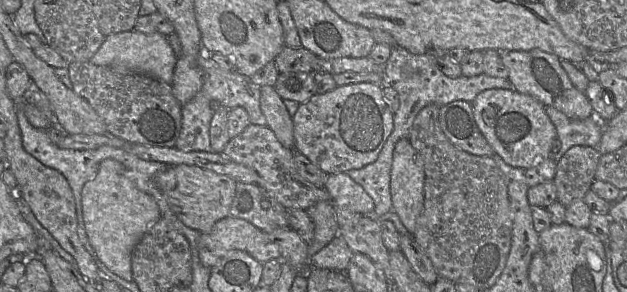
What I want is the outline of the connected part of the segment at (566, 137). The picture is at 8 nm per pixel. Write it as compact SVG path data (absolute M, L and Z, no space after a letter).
M545 106L545 111L556 128L557 140L561 144L558 153L552 153L551 147L549 158L556 161L560 160L564 153L573 146L597 148L605 130L605 125L608 123L595 111L585 119L569 118L551 106Z

